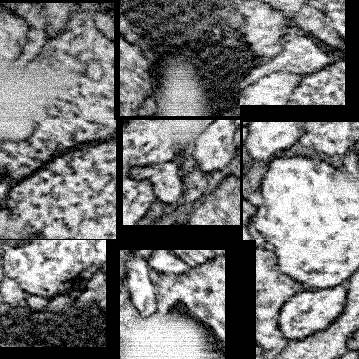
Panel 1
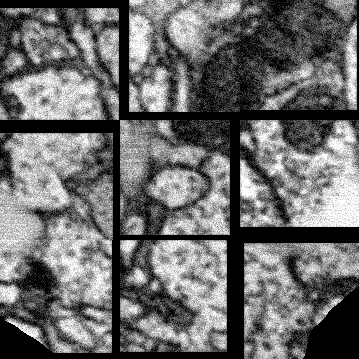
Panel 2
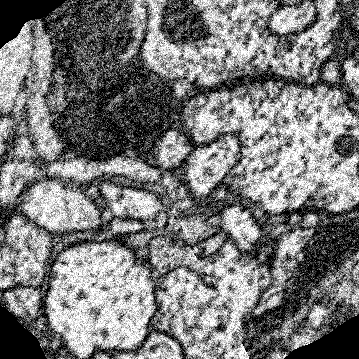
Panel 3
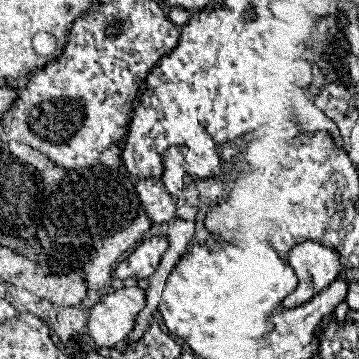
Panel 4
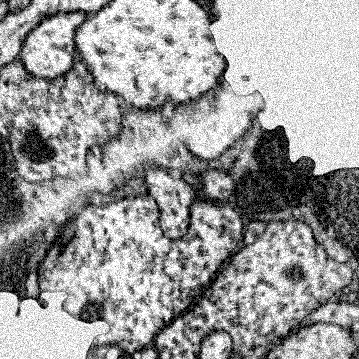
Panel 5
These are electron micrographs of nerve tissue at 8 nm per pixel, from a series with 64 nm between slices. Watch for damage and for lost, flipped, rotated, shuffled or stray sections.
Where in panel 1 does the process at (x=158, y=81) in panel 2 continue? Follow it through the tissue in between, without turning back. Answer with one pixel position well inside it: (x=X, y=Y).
(x=212, y=148)

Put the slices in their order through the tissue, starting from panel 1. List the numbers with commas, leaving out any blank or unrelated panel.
1, 5, 3, 4, 2

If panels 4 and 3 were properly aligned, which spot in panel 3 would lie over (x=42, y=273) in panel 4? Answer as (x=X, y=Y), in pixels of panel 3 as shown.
(x=59, y=113)

